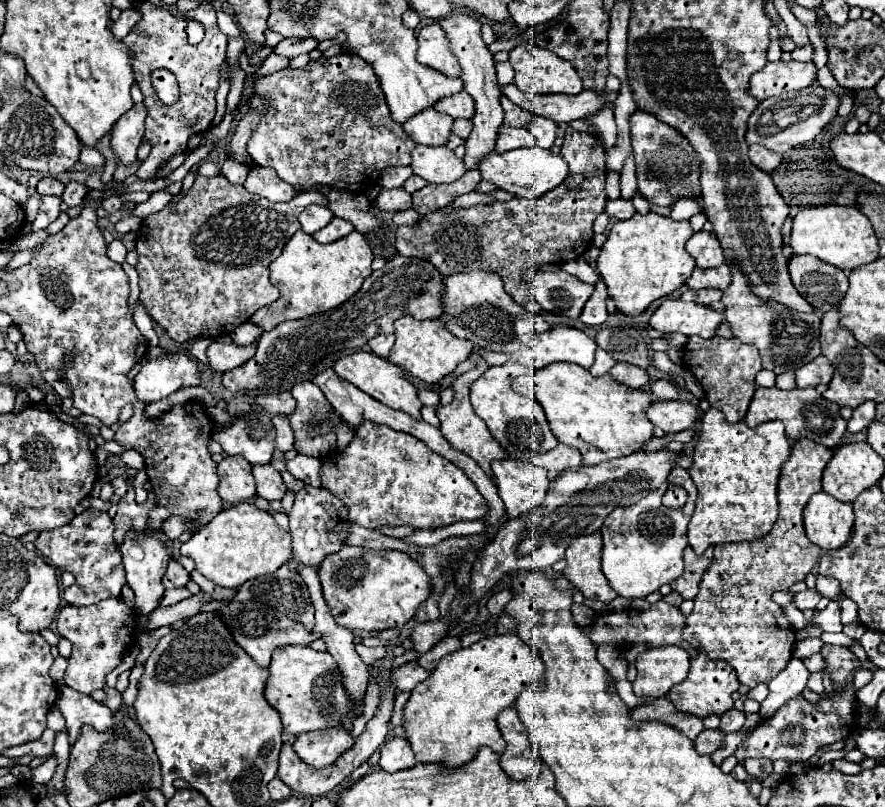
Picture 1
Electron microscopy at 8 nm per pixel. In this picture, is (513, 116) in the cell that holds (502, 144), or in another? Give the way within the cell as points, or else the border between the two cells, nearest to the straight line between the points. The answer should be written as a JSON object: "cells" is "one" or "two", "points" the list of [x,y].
{"cells":"two","points":[[503,123],[506,126],[511,126],[512,128],[527,127]]}

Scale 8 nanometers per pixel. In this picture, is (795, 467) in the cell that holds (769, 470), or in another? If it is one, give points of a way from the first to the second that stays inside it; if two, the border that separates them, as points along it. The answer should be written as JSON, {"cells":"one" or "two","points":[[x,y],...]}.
{"cells":"two","points":[[774,525],[779,512],[779,502],[777,499],[778,480],[780,479],[782,466],[787,462],[787,459],[790,459],[792,443]]}

